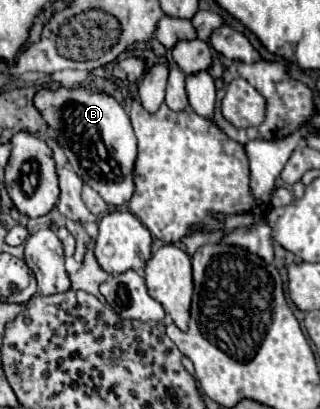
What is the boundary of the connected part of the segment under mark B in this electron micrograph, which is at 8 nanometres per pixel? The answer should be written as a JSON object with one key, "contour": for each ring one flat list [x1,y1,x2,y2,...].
{"contour":[[60,86,58,90,50,88,40,88,34,96,34,106,44,118,44,122,56,130,58,134,58,144,64,150,72,170,90,186,94,188,110,206,122,206,124,202,130,200,134,192,134,180,132,180,132,168,136,160,136,136,130,124,130,118,126,110,120,106,120,102,104,92,92,92,90,88,64,88]]}

